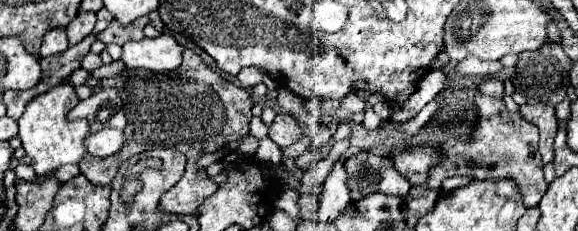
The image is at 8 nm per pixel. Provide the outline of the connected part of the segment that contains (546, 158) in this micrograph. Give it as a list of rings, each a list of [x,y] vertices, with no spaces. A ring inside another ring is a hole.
[[[544,103],[524,105],[520,107],[520,113],[524,115],[524,119],[540,129],[540,155],[544,163],[550,163],[554,159],[554,137],[558,133],[558,119],[554,107]]]

